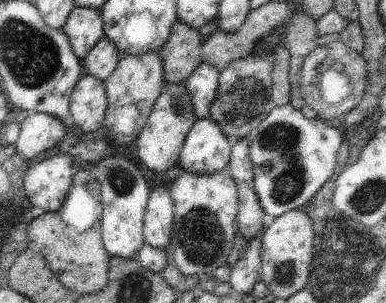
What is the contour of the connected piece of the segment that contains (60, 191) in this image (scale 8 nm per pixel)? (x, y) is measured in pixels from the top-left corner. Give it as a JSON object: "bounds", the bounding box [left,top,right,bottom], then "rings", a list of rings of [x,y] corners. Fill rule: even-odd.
{"bounds":[24,153,77,213],"rings":[[[58,153],[52,158],[42,159],[32,167],[25,166],[24,188],[35,213],[57,212],[63,206],[77,173],[74,161],[75,158],[70,154]]]}

